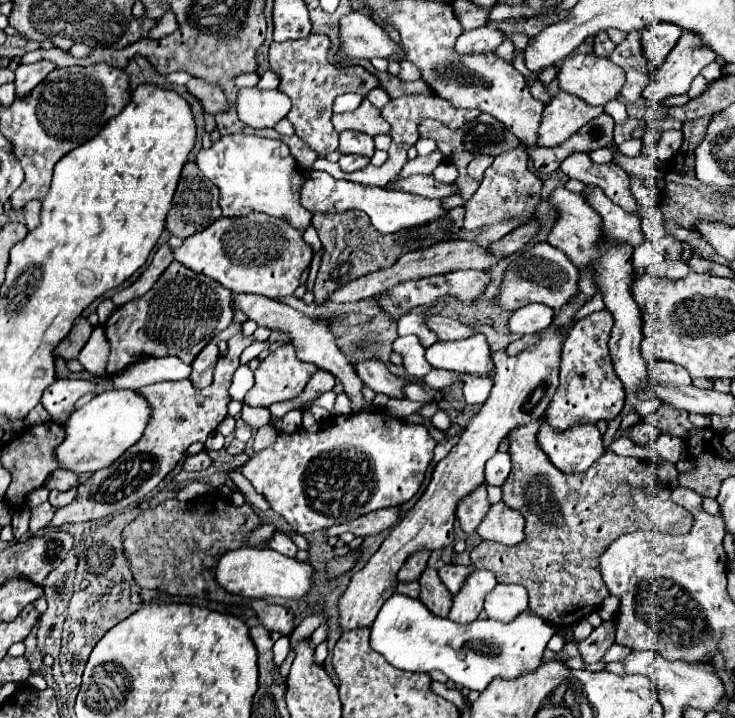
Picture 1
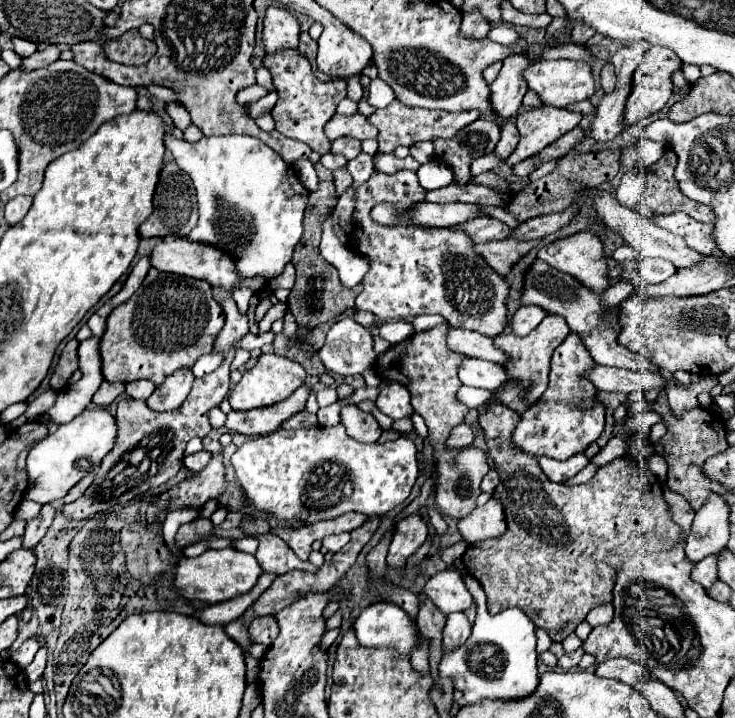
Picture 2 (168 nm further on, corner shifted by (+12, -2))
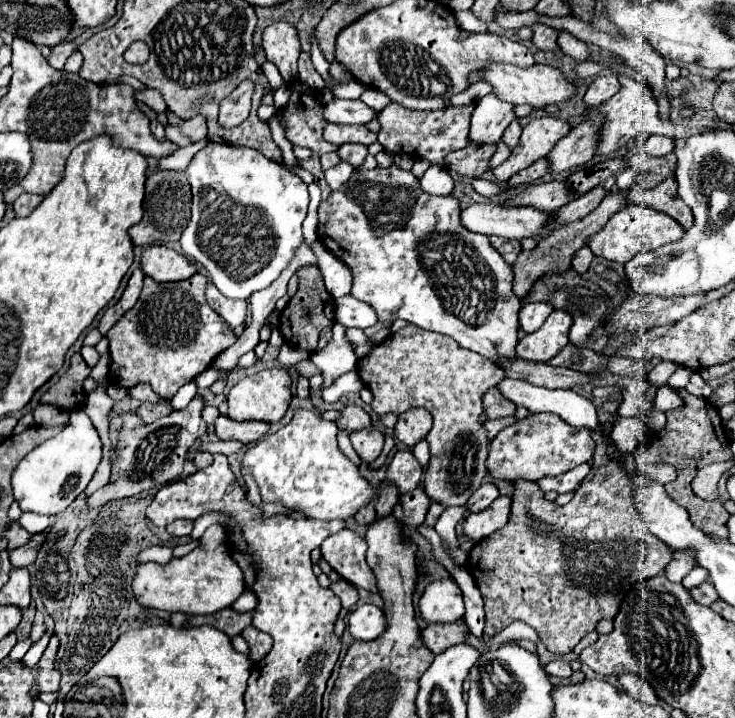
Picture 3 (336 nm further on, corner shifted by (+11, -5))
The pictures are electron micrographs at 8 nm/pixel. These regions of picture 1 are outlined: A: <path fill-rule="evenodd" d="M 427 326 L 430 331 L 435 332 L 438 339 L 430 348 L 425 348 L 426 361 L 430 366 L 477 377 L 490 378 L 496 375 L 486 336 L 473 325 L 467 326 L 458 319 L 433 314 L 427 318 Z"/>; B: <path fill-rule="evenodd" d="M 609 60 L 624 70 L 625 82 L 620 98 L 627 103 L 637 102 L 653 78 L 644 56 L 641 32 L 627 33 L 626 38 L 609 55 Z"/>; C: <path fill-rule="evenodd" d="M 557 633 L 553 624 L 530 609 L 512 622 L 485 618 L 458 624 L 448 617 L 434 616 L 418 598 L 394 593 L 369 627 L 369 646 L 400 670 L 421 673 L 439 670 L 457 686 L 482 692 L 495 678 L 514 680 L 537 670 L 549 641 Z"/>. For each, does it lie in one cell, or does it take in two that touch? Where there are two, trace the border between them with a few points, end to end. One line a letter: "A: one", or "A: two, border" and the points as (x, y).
A: two, border (477, 332), (464, 339), (438, 341)
B: one
C: one

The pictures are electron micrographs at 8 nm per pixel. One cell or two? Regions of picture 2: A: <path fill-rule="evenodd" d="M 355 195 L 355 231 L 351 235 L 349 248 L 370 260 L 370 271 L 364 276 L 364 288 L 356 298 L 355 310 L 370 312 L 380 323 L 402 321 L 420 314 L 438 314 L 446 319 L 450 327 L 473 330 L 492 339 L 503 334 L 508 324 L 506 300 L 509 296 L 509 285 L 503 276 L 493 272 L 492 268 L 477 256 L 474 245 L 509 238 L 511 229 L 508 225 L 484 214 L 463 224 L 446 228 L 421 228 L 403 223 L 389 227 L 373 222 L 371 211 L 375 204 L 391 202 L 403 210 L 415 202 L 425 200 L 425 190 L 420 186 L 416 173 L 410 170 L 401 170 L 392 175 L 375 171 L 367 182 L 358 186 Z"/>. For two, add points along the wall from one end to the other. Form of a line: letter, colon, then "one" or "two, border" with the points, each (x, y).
A: two, border (450, 228), (463, 231), (475, 243)

